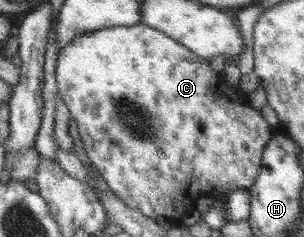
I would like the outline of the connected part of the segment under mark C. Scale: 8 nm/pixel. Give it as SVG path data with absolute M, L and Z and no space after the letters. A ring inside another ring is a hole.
M144 24L129 26L114 26L102 28L94 32L77 37L69 47L59 50L59 56L55 67L55 80L57 83L59 97L70 111L72 120L78 126L78 133L84 143L84 150L92 166L98 171L102 181L108 185L128 207L141 211L146 217L185 219L191 214L191 208L203 207L201 193L208 194L210 201L226 198L235 190L250 188L258 178L262 168L262 157L265 146L272 140L272 128L262 118L258 110L254 110L247 103L245 93L241 92L238 85L231 86L226 80L222 70L215 70L209 60L200 57L197 53L188 49L185 45L178 43L169 35Z

